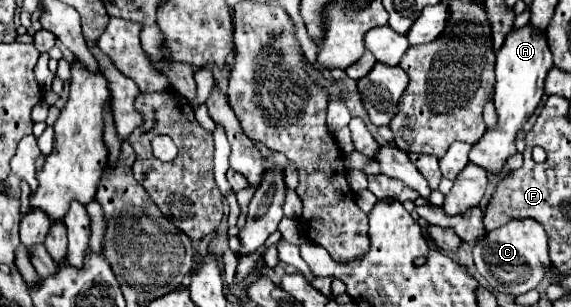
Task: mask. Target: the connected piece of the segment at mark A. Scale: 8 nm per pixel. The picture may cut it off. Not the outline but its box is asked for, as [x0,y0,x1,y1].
[469,25,553,175]

